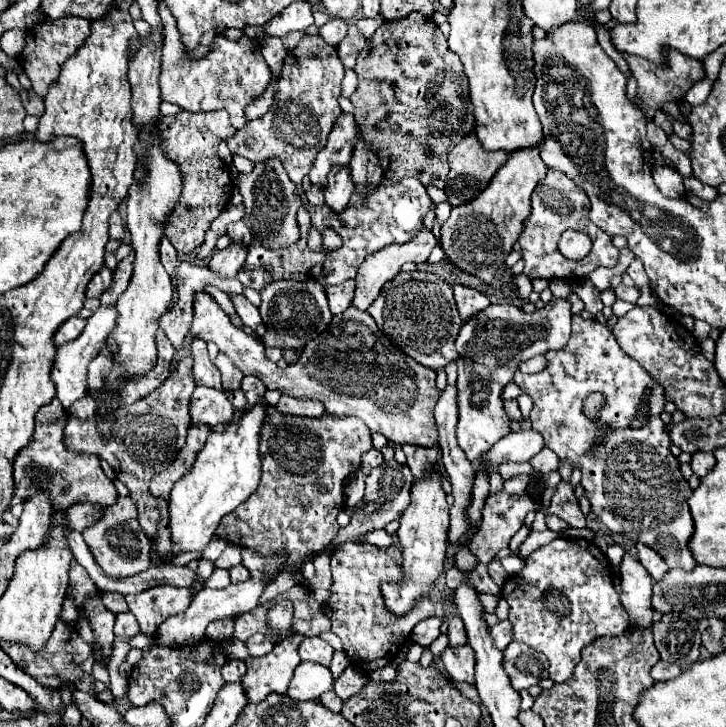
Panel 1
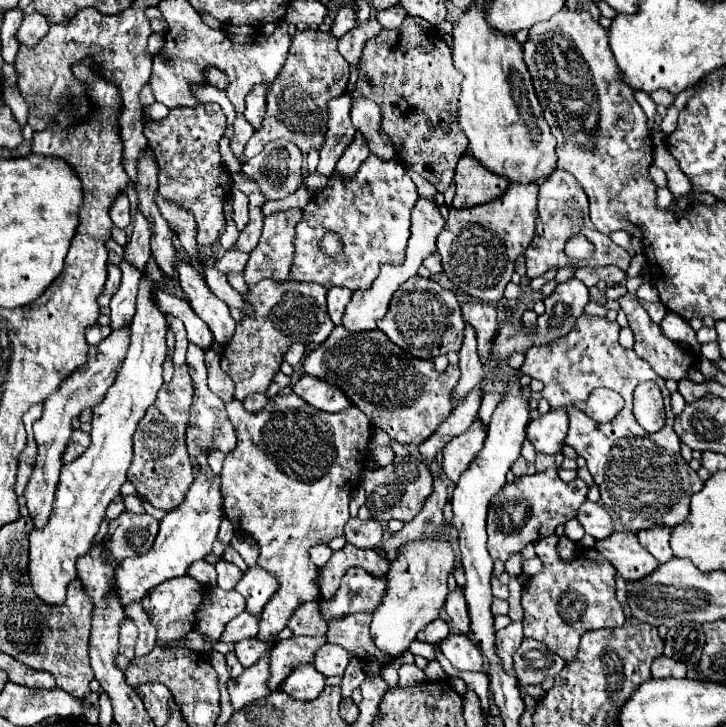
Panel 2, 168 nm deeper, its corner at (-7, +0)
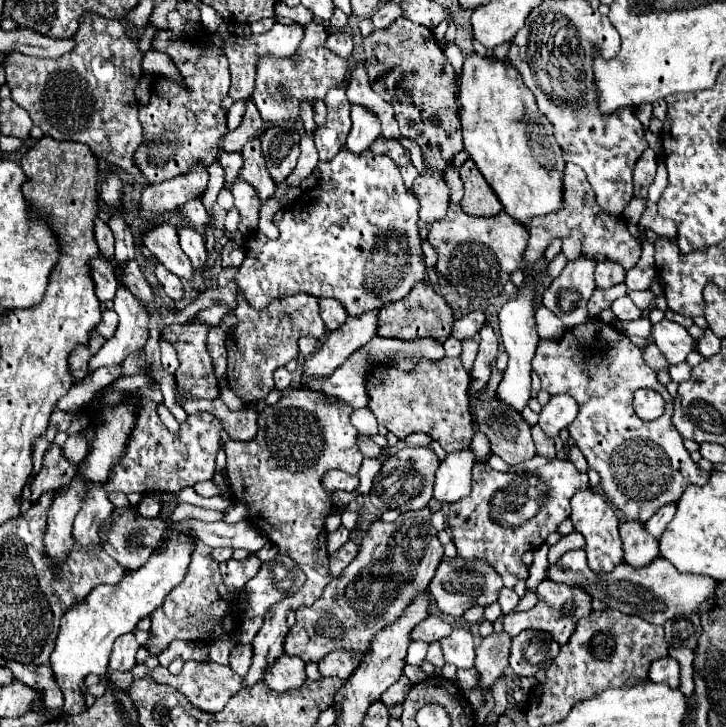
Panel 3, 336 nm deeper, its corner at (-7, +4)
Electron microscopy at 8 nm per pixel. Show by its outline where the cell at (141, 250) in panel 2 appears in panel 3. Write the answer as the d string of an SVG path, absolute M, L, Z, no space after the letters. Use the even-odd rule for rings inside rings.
M192 163L188 175L178 175L176 179L164 183L152 183L142 193L142 215L150 217L152 213L162 213L178 209L182 203L196 199L204 193L208 185L208 169L202 163Z

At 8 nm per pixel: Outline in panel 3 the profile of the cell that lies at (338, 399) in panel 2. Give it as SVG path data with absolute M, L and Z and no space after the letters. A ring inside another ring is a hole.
M374 337L370 343L366 343L360 351L354 351L352 357L340 365L330 377L326 379L314 379L312 381L312 389L316 391L324 391L330 399L338 399L348 403L354 409L366 407L368 405L368 391L366 391L366 381L368 375L372 375L372 371L378 365L386 365L386 367L398 367L400 371L412 371L412 367L416 367L416 363L420 363L418 359L432 359L438 361L444 357L444 347L440 341L436 339L416 339L416 341L398 341L398 339L386 339L386 337Z

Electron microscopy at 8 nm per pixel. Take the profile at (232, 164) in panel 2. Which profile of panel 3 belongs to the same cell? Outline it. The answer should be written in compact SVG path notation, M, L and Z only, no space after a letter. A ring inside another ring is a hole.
M242 99L242 101L238 101L238 103L234 103L230 107L228 117L226 117L228 119L228 131L236 129L242 123L242 117L244 117L244 111L246 111L246 103L248 103L248 99Z

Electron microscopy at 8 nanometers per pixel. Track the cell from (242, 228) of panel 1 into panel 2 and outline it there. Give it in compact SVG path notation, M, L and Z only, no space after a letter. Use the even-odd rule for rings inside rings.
M232 191L232 207L234 207L234 221L238 231L242 231L248 225L248 197L240 191Z

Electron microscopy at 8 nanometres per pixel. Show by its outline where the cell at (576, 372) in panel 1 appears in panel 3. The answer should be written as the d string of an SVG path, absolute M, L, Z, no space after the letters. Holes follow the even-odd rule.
M592 317L584 325L568 329L556 341L540 341L536 355L532 359L532 369L538 373L544 391L548 391L550 395L568 393L578 401L580 413L568 427L570 437L576 439L576 445L582 451L582 455L586 457L590 469L600 473L600 477L602 477L600 485L602 485L606 497L626 519L646 523L646 519L652 517L658 507L678 501L688 485L708 483L710 473L702 471L700 465L690 459L690 453L682 445L680 433L672 427L672 421L670 421L672 419L672 397L668 395L666 387L662 383L658 383L656 371L652 371L646 365L642 351L624 333L620 333L612 325ZM636 389L654 389L656 393L660 393L664 397L666 407L664 407L662 417L658 417L654 421L644 421L634 413L632 397L634 397Z

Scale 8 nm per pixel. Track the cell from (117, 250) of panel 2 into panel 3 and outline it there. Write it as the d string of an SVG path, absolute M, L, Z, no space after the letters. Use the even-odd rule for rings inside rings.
M96 219L94 235L96 235L96 243L100 247L100 255L106 257L106 259L114 257L114 235L112 235L110 227L102 219Z

